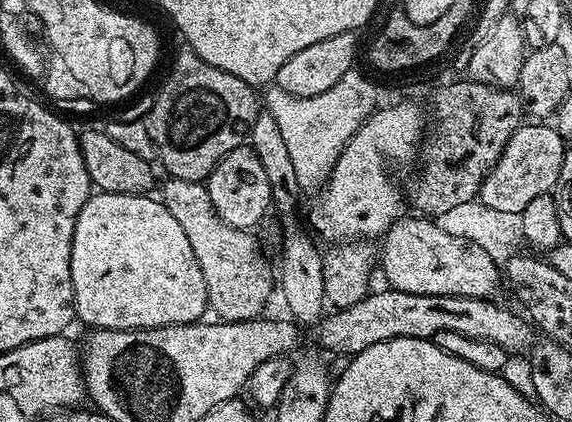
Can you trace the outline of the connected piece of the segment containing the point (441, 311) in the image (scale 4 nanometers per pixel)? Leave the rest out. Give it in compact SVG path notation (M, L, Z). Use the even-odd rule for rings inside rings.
M390 287L383 293L369 292L353 306L330 311L316 325L315 331L321 339L320 347L330 348L329 352L333 354L356 354L367 350L367 346L375 346L375 342L387 342L391 338L432 340L435 334L443 334L443 330L490 340L510 354L524 353L534 343L534 325L520 311L512 312L497 303L496 299L479 297L403 293Z

